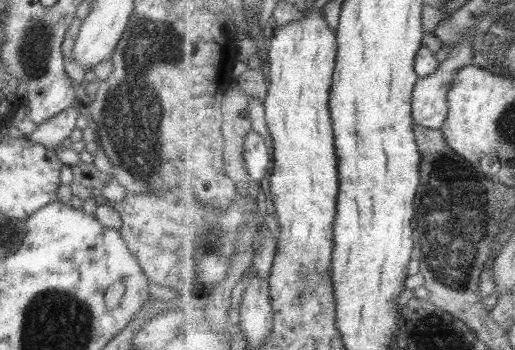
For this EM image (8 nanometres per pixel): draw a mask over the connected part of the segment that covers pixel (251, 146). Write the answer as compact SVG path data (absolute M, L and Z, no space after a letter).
M252 130L245 143L245 160L248 173L257 182L266 177L266 171L272 162L270 149L266 147L266 140L256 130Z

